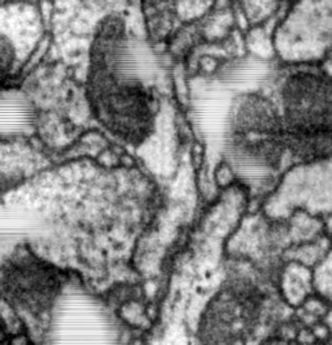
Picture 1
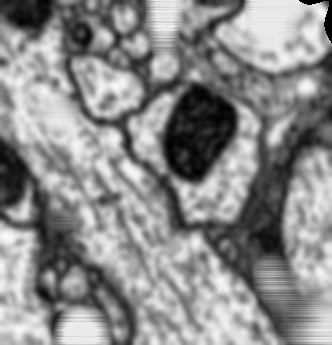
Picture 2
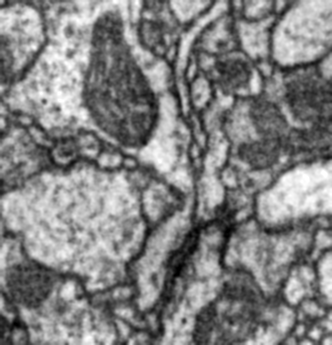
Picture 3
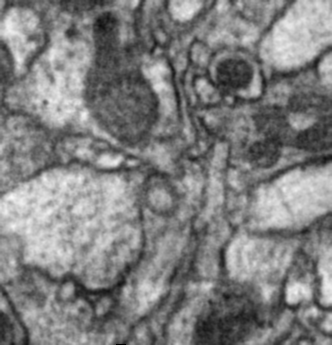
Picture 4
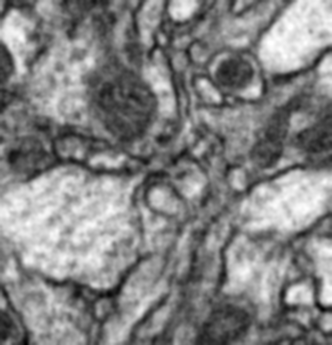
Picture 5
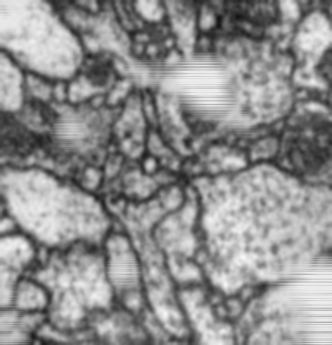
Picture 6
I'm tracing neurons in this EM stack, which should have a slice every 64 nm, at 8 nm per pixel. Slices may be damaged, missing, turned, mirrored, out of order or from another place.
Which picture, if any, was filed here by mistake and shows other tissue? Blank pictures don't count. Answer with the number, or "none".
2

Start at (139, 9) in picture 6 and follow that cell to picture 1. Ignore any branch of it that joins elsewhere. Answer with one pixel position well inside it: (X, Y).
(191, 5)

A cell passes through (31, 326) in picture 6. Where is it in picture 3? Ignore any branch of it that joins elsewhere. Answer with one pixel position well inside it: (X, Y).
(311, 308)

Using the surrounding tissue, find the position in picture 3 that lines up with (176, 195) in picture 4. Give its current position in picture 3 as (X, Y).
(176, 195)

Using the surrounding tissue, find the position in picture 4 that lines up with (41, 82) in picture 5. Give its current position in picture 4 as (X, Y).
(41, 82)

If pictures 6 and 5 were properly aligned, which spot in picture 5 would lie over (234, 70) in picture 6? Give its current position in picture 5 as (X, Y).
(97, 70)

